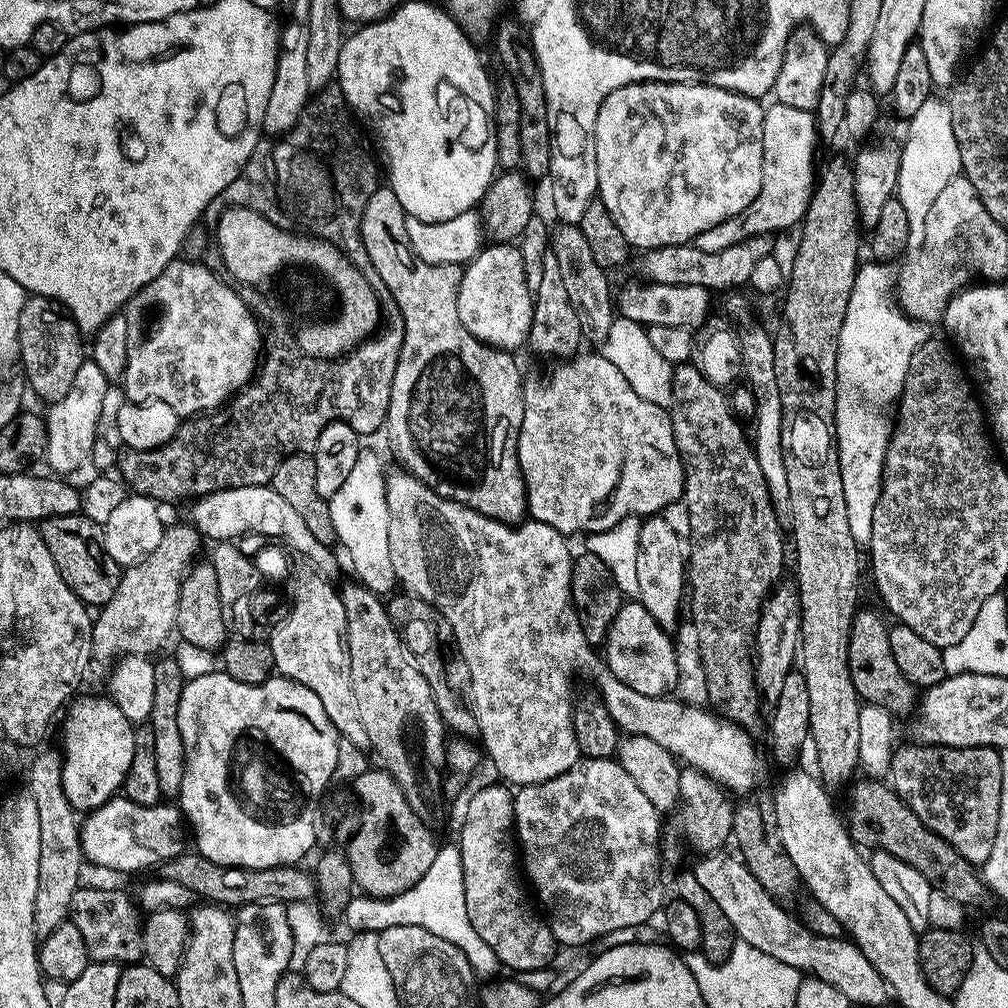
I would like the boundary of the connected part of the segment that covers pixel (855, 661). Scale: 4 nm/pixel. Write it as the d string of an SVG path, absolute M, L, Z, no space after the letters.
M859 609L853 616L849 630L848 669L851 672L855 692L861 701L880 705L893 716L900 718L900 716L915 711L918 704L918 690L899 670L888 633L887 626L885 627L872 611Z

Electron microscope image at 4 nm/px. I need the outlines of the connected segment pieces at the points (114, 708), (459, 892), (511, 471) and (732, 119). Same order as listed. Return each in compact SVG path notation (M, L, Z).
M84 696L81 700L73 699L64 720L64 748L60 761L62 786L64 796L68 799L77 813L84 814L89 810L101 807L123 789L124 779L130 770L130 762L134 762L136 749L136 728L133 721L128 720L112 698L108 696Z
M441 847L437 851L434 862L430 862L430 870L418 878L410 890L389 900L377 900L372 896L356 894L348 901L343 909L344 920L352 927L353 933L374 932L379 933L390 926L422 926L422 930L430 930L430 934L438 934L438 938L446 938L458 948L460 953L468 960L469 969L480 976L492 976L501 971L500 959L478 938L478 930L470 922L466 914L466 898L464 897L464 875L462 874L462 860L459 847Z
M380 186L372 192L373 196L363 201L361 211L361 224L359 232L361 234L362 246L366 250L367 257L370 258L370 272L380 279L380 284L392 295L392 300L396 303L396 308L400 311L400 320L404 323L404 336L400 340L400 360L394 370L393 392L390 394L390 404L386 423L386 433L388 432L388 444L392 447L392 452L396 455L396 460L403 471L418 479L430 490L434 490L438 496L454 498L460 504L467 504L478 514L488 516L492 520L499 520L500 523L511 525L513 522L520 522L525 519L528 510L528 498L524 495L524 479L520 473L520 463L516 453L516 443L518 434L522 426L524 417L524 385L525 381L520 380L520 368L516 365L515 355L498 354L497 349L489 348L488 345L480 343L470 333L464 329L462 322L458 318L458 286L464 277L464 268L458 264L427 264L419 260L412 249L408 247L408 241L404 234L402 223L402 209L394 190L387 186Z
M627 84L614 90L600 104L596 115L596 137L594 138L594 154L598 162L599 203L606 206L608 213L614 218L618 230L628 239L633 249L665 248L675 244L687 244L695 241L702 230L710 230L730 218L741 215L758 198L758 190L762 190L762 122L764 108L759 99L742 96L737 92L711 88L708 84Z

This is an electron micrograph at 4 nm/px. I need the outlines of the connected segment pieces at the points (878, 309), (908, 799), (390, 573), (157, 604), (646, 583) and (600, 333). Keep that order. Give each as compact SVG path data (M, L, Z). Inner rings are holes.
M867 262L859 265L856 281L854 282L854 290L850 294L850 306L846 306L846 318L842 322L842 330L838 338L838 350L836 351L836 453L840 459L840 474L842 480L842 494L844 495L844 505L846 506L846 522L850 528L850 534L854 538L854 542L858 546L868 546L872 543L872 530L875 528L874 510L878 506L878 498L882 491L882 475L883 475L883 460L884 452L888 448L888 441L890 439L890 424L888 428L888 420L884 417L884 407L888 403L895 401L900 393L904 390L904 383L906 382L906 374L910 366L910 358L914 358L914 354L920 348L921 344L925 343L926 336L924 336L925 329L917 326L913 321L909 320L899 307L890 299L889 293L894 288L894 272L892 272L887 263L884 262Z
M916 744L909 748L897 747L893 751L890 773L892 791L930 831L958 850L964 860L973 866L982 866L990 858L990 850L994 850L1002 790L1006 787L1006 781L1002 778L1006 764L1000 761L1001 753L994 748L946 748ZM926 766L928 770L940 770L940 780L948 792L946 798L940 796L940 804L926 804Z
M368 450L361 451L354 462L354 470L346 474L346 482L328 500L328 509L332 519L332 531L335 539L340 539L342 547L352 559L352 568L363 587L377 594L385 594L398 581L394 574L394 562L390 562L390 538L388 537L388 503L384 481L385 469L380 469L380 460Z
M176 524L173 528L172 525L165 527L164 537L158 542L153 552L140 563L123 569L118 586L114 590L114 598L110 598L110 602L99 609L100 617L98 615L95 617L92 626L92 643L97 657L100 655L118 658L125 653L148 656L163 646L164 639L171 632L173 635L176 628L176 607L180 604L180 589L186 583L186 577L197 559L196 551L199 550L200 542L202 542L200 532L185 524Z
M648 518L641 523L639 548L634 557L636 564L636 588L640 591L638 602L649 614L654 617L660 627L664 630L671 630L676 624L676 619L680 616L680 599L686 596L686 556L680 553L680 540L676 537L676 532L672 528L659 528L655 524L655 519Z
M566 223L559 227L557 232L555 229L551 233L550 254L558 258L558 271L562 274L566 294L570 294L570 302L578 314L580 335L585 341L604 341L614 319L614 292L608 289L609 273L598 266L594 250L590 250L590 242L586 242L580 227Z

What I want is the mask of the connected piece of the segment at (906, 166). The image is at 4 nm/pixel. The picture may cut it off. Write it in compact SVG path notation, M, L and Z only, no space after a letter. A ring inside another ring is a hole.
M932 94L924 100L918 112L907 123L906 140L901 145L900 161L894 178L894 192L906 212L911 239L919 239L926 230L926 214L930 206L952 179L963 173L961 148L954 137L951 105Z

